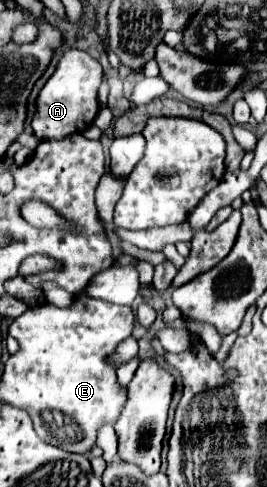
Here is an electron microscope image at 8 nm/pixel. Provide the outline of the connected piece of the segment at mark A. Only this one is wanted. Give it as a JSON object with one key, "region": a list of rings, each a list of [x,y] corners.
{"region":[[[68,48],[62,54],[60,64],[56,66],[54,74],[44,84],[42,92],[36,98],[36,110],[32,114],[32,130],[38,140],[44,138],[66,138],[68,134],[84,132],[92,126],[98,114],[98,86],[102,78],[102,66],[94,60],[88,52],[78,48]]]}

